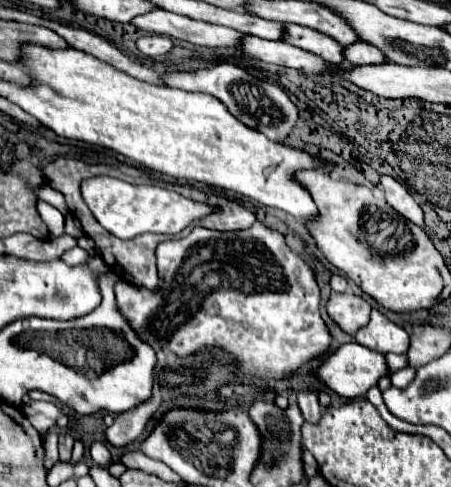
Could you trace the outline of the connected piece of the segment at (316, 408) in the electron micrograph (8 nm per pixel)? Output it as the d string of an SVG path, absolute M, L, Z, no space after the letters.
M298 391L298 405L306 421L316 423L320 419L320 403L318 403L318 393L316 391Z

